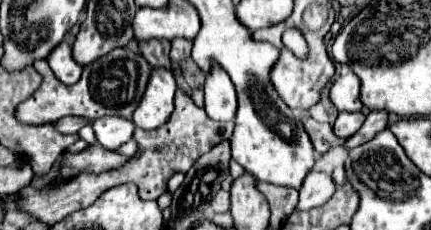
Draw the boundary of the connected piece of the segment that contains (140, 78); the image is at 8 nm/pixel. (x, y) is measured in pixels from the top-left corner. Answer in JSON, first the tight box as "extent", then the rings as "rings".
{"extent":[16,45,152,125],"rings":[[[132,45],[118,47],[108,55],[102,55],[100,59],[86,65],[80,81],[74,85],[60,83],[50,71],[46,59],[36,59],[34,67],[44,77],[44,83],[30,99],[20,103],[16,109],[16,117],[30,125],[44,125],[48,121],[56,123],[60,117],[66,115],[80,115],[88,119],[98,119],[104,115],[120,115],[124,119],[132,119],[132,113],[146,91],[146,85],[150,81],[150,71],[152,71],[144,55],[136,51]]]}

